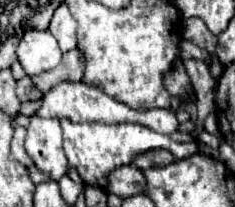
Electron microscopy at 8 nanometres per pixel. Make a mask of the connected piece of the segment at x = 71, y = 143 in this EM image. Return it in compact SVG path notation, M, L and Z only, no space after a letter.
M61 120L63 128L63 150L71 166L75 166L81 174L81 178L89 186L105 186L105 176L109 170L129 164L135 154L153 150L153 148L165 148L169 150L173 140L165 134L157 134L141 124L73 124Z

